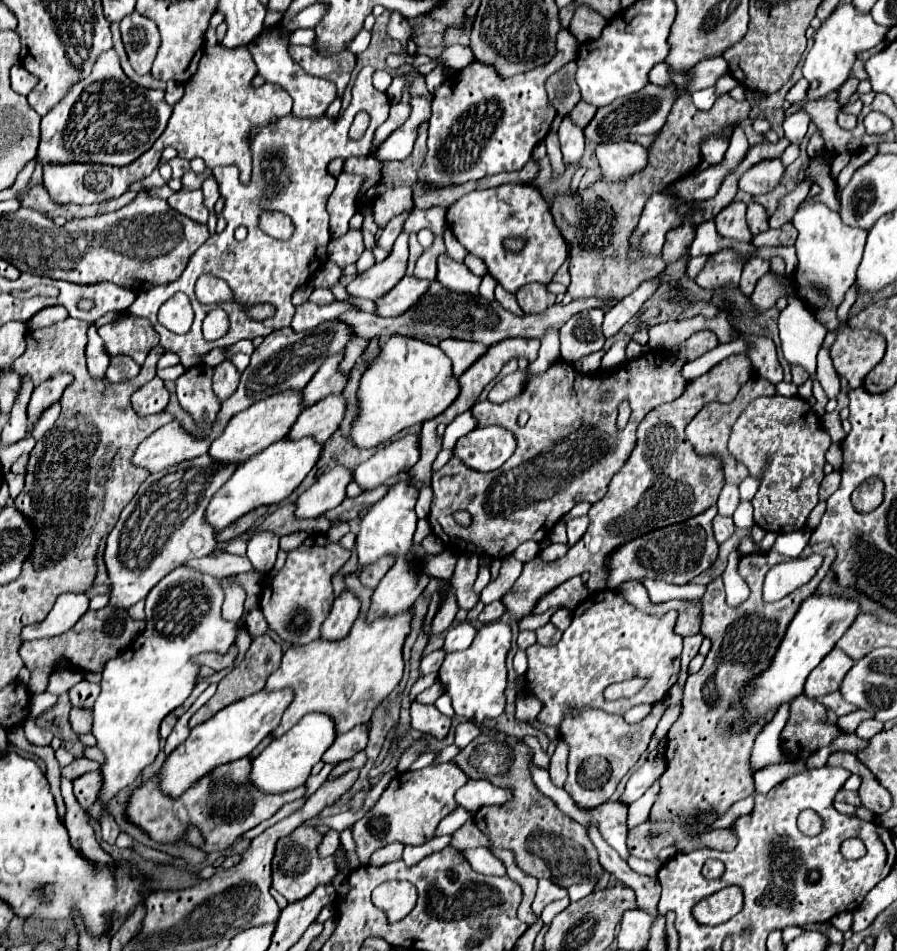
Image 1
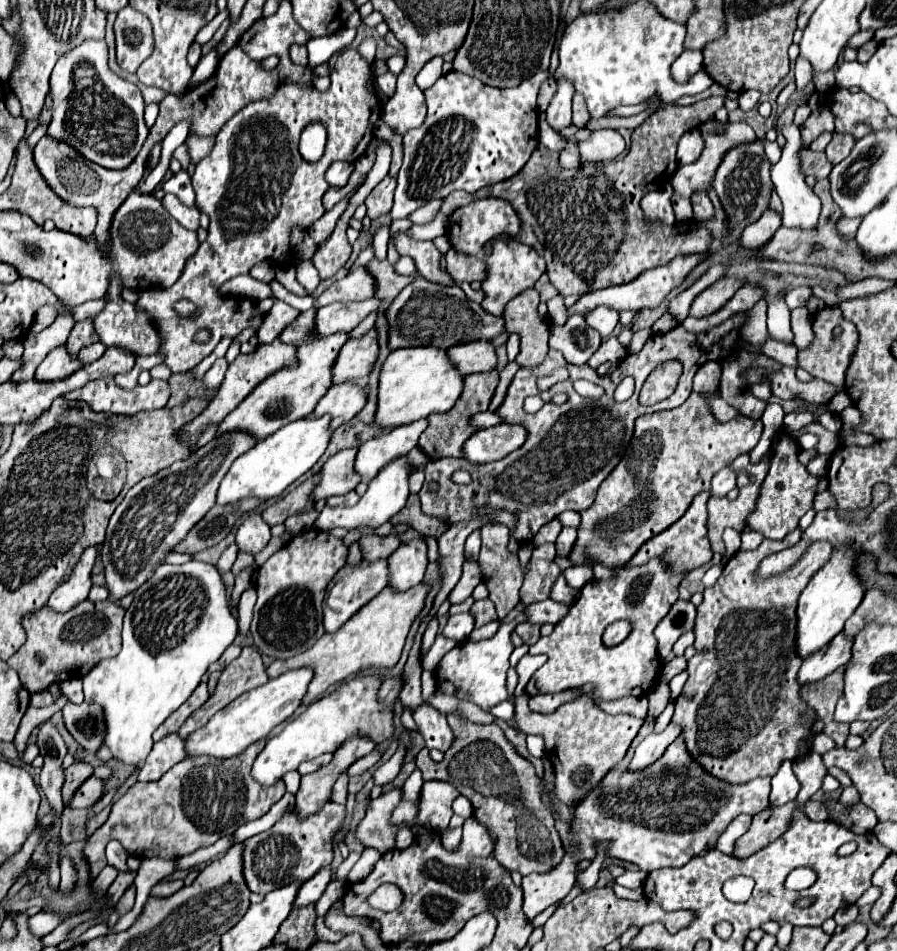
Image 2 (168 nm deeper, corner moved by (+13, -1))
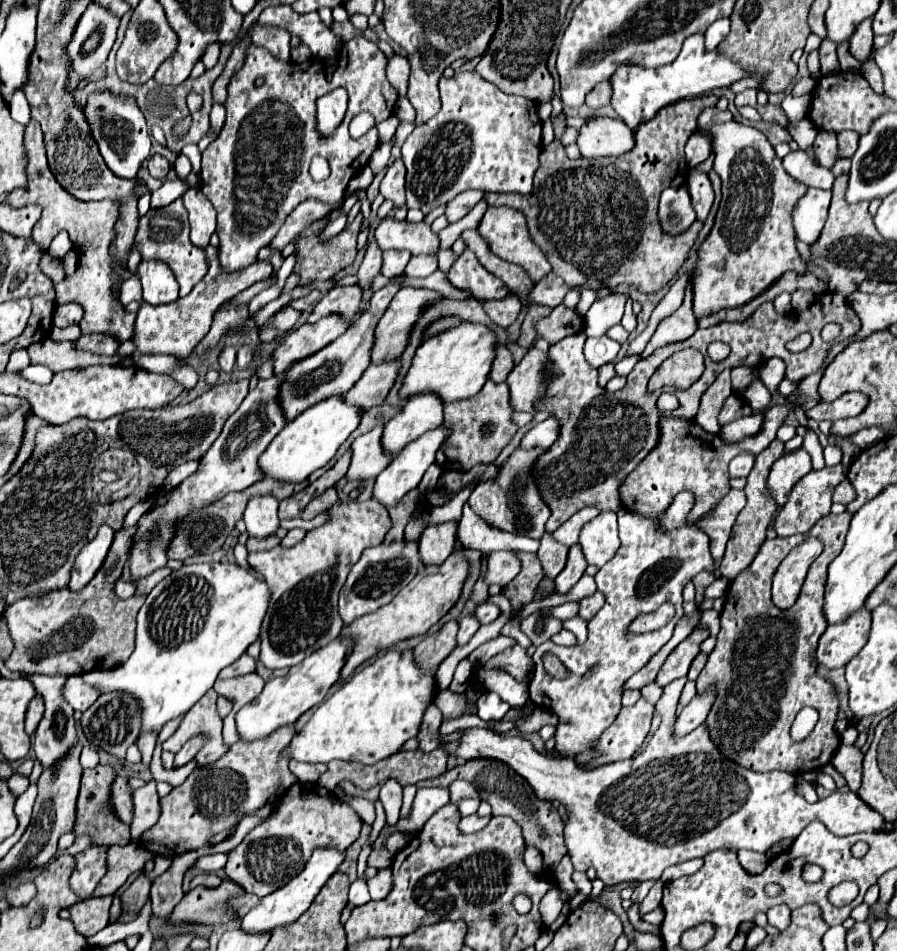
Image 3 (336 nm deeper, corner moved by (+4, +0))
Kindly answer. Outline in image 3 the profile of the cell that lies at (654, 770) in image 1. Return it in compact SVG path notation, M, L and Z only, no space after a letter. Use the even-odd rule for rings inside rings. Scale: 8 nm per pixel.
M709 688L703 696L695 696L685 708L683 712L677 716L675 720L675 726L673 726L673 738L683 738L685 734L693 732L697 726L703 724L703 720L707 718L709 714L709 708L713 704L713 688Z

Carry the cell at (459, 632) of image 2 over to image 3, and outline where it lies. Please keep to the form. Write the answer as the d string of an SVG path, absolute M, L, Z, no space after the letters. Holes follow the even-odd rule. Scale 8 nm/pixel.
M485 602L475 608L475 618L479 620L479 624L491 624L497 616L499 616L499 608L495 604Z

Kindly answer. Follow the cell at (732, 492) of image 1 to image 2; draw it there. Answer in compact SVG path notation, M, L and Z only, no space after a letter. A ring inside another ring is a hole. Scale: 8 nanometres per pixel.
M724 467L714 475L710 491L712 491L712 495L722 495L724 497L734 487L736 487L736 473L734 473L732 467Z

